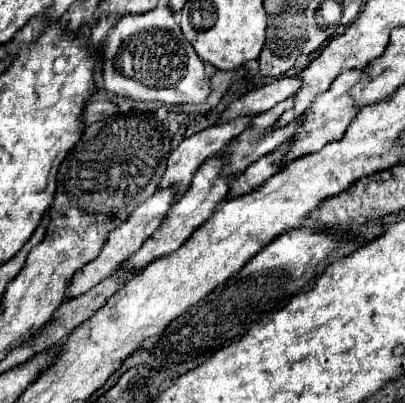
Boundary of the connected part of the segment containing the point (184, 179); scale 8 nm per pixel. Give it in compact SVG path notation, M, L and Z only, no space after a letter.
M240 116L236 120L210 126L206 130L182 140L178 144L178 148L174 148L172 154L168 156L168 164L166 164L166 172L160 180L160 188L178 184L182 190L186 190L194 172L198 170L198 166L206 158L222 152L236 136L240 136L252 124L252 118L254 116Z

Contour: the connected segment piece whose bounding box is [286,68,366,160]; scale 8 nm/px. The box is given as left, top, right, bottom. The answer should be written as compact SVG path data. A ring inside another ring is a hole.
M360 68L360 70L348 70L348 72L342 72L334 82L332 82L332 88L326 90L324 94L316 96L314 104L306 110L304 114L304 124L298 126L298 132L294 134L294 140L292 140L292 148L286 152L286 158L288 160L294 160L294 158L300 158L304 154L310 154L310 152L316 152L320 148L324 148L328 142L332 140L340 140L348 128L348 124L352 122L352 118L360 112L360 106L356 104L356 100L350 96L350 88L354 84L360 82L360 78L366 76L366 68Z

